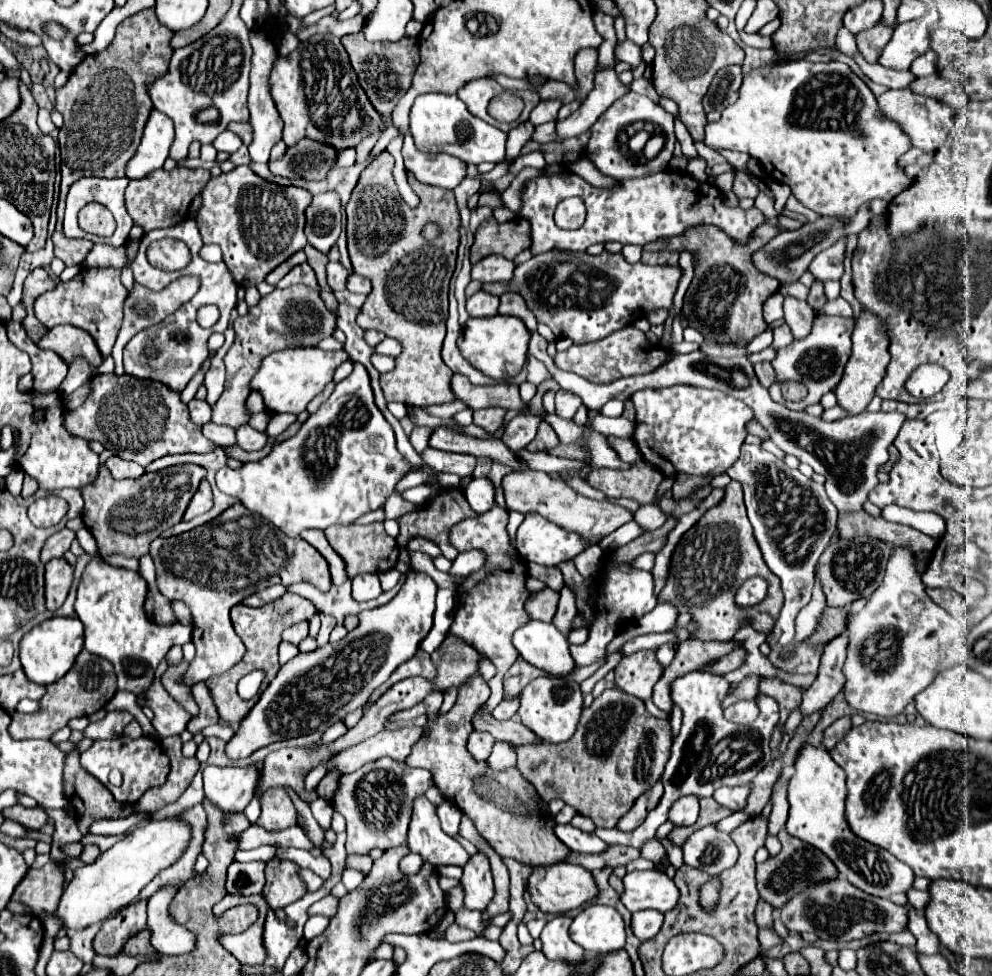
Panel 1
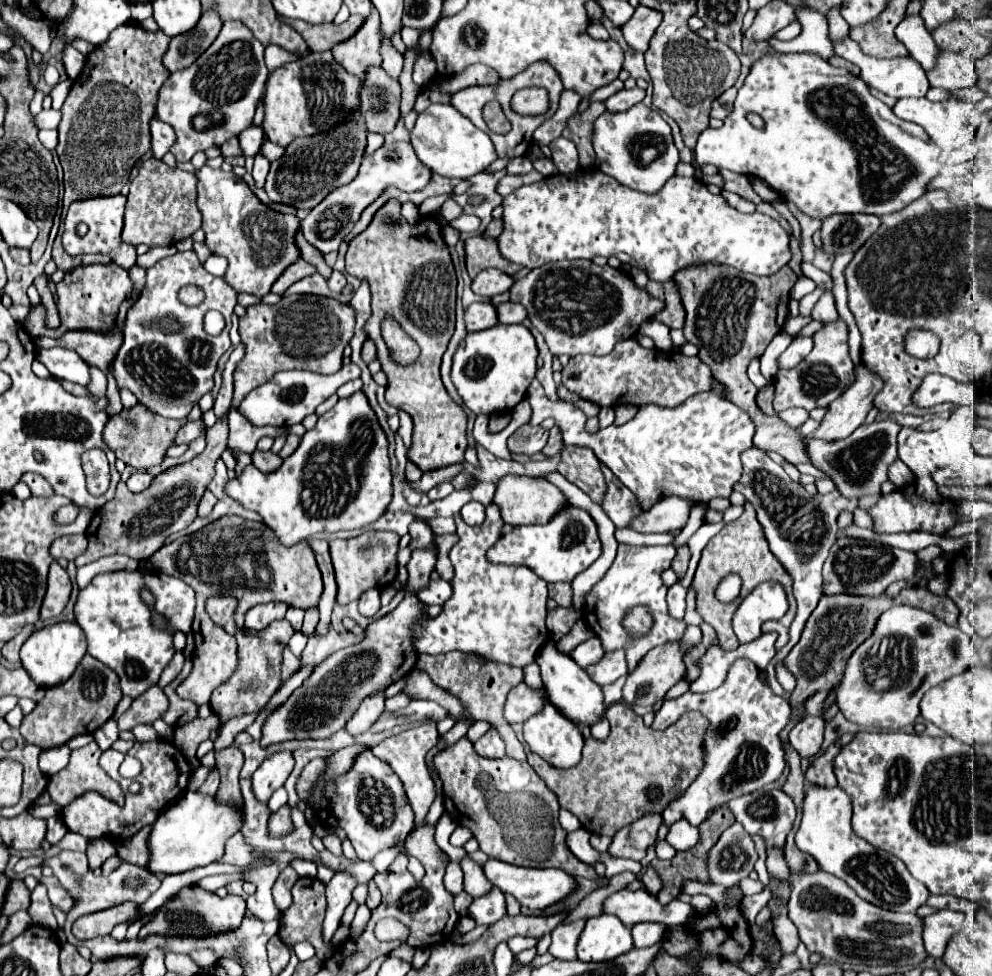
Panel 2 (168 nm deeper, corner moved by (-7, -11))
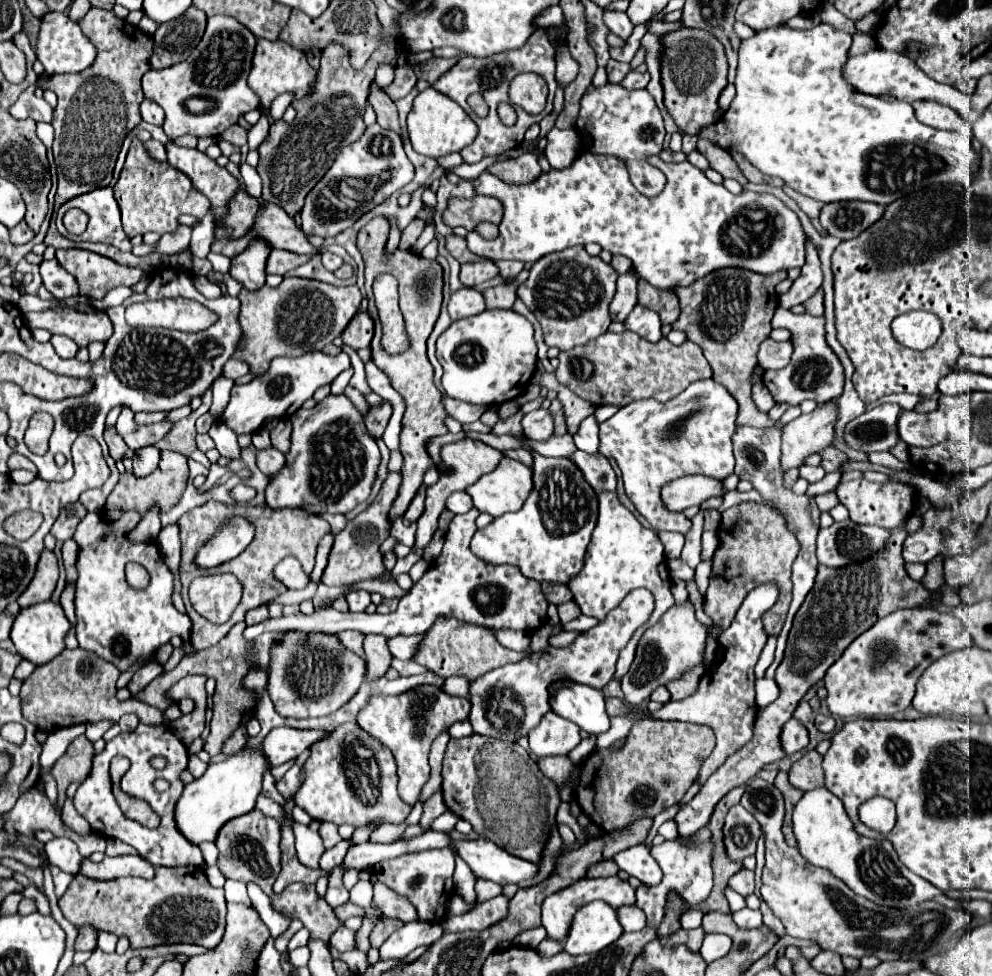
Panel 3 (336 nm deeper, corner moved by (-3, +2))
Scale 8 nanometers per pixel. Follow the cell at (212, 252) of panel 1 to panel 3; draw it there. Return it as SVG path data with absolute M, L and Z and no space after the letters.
M210 252L210 254L208 254L208 260L210 260L210 264L214 266L216 272L228 274L228 270L230 270L230 258L226 258L226 256L222 256L222 254Z

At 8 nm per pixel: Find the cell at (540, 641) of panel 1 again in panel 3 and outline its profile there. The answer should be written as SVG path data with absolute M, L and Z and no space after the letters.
M558 682L558 690L552 698L552 710L580 726L588 734L602 734L610 728L610 718L606 716L606 702L602 690L576 684L576 682Z

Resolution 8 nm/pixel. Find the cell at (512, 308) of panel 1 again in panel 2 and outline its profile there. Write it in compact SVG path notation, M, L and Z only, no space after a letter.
M502 303L498 309L498 321L500 323L522 323L526 319L526 309L520 303Z

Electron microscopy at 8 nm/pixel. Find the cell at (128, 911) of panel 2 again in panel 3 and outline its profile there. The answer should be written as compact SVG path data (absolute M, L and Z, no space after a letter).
M156 868L152 880L121 877L110 881L74 876L66 894L58 900L62 914L74 924L94 924L98 930L128 936L130 948L150 948L160 944L198 944L214 948L226 926L224 890L210 886L202 868Z

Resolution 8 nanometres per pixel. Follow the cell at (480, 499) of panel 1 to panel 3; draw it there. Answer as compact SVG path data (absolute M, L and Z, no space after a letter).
M454 492L448 500L446 500L446 510L450 510L452 514L464 514L472 508L472 500L466 492Z

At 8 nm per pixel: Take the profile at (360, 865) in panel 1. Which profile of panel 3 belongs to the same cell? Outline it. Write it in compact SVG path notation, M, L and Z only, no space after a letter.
M380 882L374 884L374 904L388 918L398 918L402 922L414 922L416 920L416 908L408 900L404 900L402 896L398 896L396 892L392 892L390 888L386 888Z

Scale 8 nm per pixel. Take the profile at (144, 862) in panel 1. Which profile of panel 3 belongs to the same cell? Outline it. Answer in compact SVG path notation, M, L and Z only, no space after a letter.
M244 748L240 754L226 758L224 762L210 764L206 774L200 780L184 786L184 794L176 804L176 824L178 830L192 842L200 844L204 840L214 842L218 830L236 816L242 816L254 810L256 798L262 790L264 772L270 770L270 764L258 748Z

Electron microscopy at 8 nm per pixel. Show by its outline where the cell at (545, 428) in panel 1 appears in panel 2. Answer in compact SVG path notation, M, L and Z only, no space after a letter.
M552 427L550 429L550 439L548 439L548 445L542 449L542 453L546 457L554 457L560 449L562 449L564 441L562 441L562 435L560 435L560 429L558 427Z

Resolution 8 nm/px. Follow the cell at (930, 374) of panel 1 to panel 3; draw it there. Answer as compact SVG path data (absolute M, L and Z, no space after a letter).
M954 370L954 372L946 374L944 378L940 378L938 392L942 392L942 394L964 394L964 392L972 392L976 388L974 378L976 378L974 372Z

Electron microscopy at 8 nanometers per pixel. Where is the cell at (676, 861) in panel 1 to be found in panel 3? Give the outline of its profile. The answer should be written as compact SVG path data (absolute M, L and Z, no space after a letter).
M726 888L726 898L728 898L728 902L730 902L730 912L732 912L732 914L738 912L738 910L742 910L742 908L746 908L746 900L744 900L740 894L732 892L730 888Z

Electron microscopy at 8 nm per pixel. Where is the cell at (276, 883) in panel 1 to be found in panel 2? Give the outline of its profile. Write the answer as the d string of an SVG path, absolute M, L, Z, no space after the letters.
M286 867L280 875L278 875L278 879L276 879L276 883L274 883L274 887L272 887L272 895L274 895L274 901L276 901L276 907L280 909L280 911L284 911L284 909L288 909L288 905L292 905L292 885L298 881L298 873L292 869L292 867Z

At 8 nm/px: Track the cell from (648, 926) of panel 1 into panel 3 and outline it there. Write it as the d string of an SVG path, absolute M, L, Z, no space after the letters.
M622 906L616 910L618 912L618 922L622 924L624 932L638 932L646 926L646 916L638 906Z

